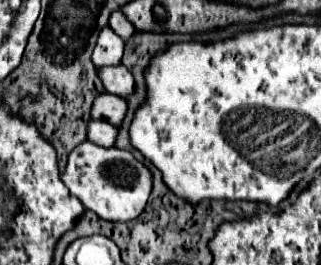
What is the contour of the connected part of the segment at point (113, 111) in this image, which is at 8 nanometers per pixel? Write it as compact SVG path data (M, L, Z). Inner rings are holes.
M100 93L96 95L90 115L92 119L100 119L100 121L108 121L112 125L120 125L126 113L126 101L122 97L116 97L112 93Z

